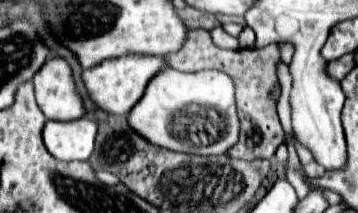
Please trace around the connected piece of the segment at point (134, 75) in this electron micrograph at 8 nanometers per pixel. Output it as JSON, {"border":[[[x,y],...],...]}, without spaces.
{"border":[[[121,55],[115,59],[107,59],[91,69],[85,69],[83,81],[85,81],[85,87],[91,99],[103,111],[113,113],[113,115],[127,115],[137,105],[137,101],[143,97],[149,81],[167,67],[169,65],[163,55]]]}

